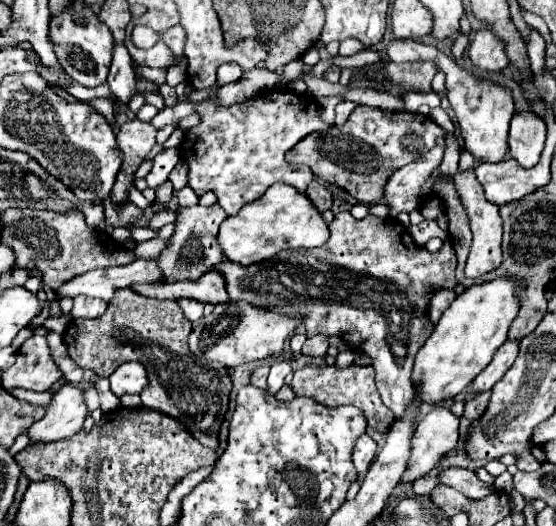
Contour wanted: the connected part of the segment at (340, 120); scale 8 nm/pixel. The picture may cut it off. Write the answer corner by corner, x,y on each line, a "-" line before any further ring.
343,100
343,102
339,102
339,104
337,104
337,108
335,108
335,114
337,114
337,118
335,118
335,124
337,124
337,126
345,124
345,120
349,118
349,114
353,112
353,108
355,108
355,104
353,104
353,102
349,102
349,100

